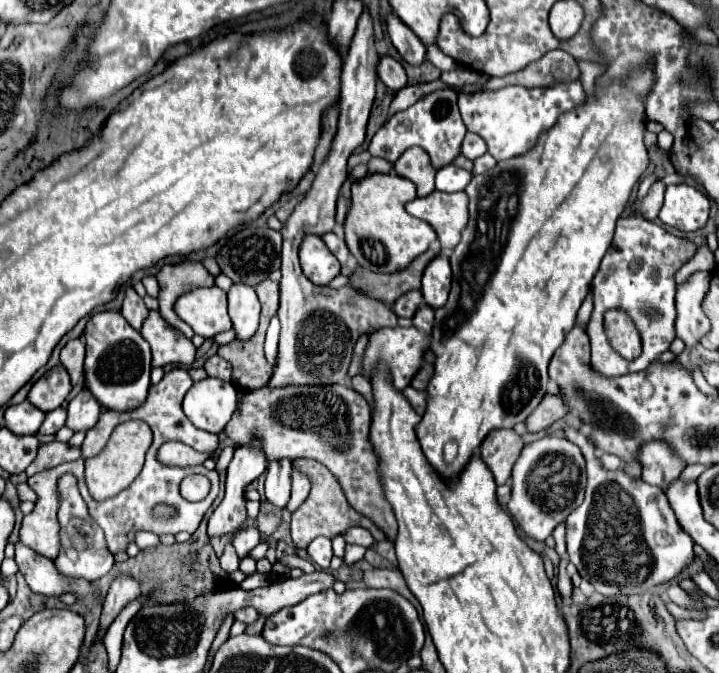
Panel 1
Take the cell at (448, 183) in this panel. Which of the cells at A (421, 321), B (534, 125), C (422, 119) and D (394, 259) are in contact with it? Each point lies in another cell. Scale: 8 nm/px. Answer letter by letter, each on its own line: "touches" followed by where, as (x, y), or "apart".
A: apart
B: apart
C: touches (444, 165)
D: apart

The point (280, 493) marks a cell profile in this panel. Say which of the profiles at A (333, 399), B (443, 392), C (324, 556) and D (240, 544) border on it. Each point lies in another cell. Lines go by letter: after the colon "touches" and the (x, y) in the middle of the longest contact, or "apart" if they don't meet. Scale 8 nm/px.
A: touches (280, 459)
B: apart
C: apart
D: apart

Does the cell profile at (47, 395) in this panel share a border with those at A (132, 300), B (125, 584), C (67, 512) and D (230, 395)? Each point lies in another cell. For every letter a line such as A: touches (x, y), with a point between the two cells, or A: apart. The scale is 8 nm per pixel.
A: apart
B: apart
C: apart
D: apart

